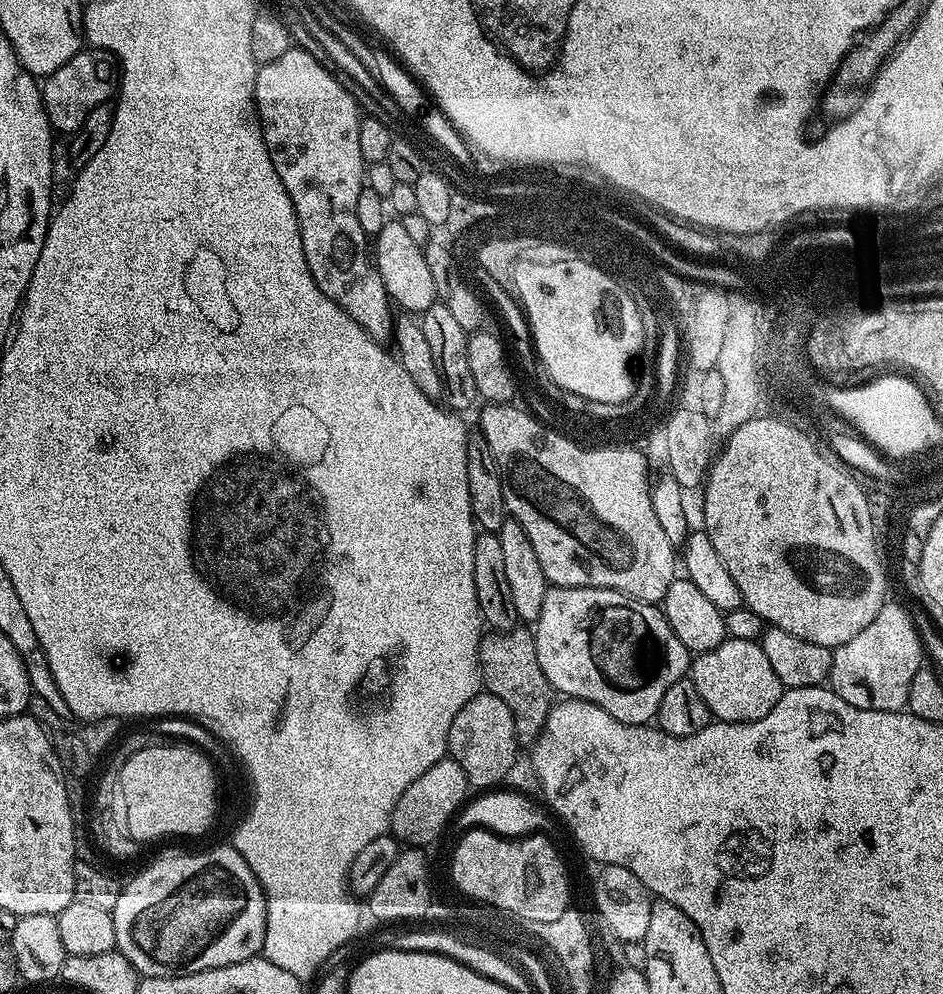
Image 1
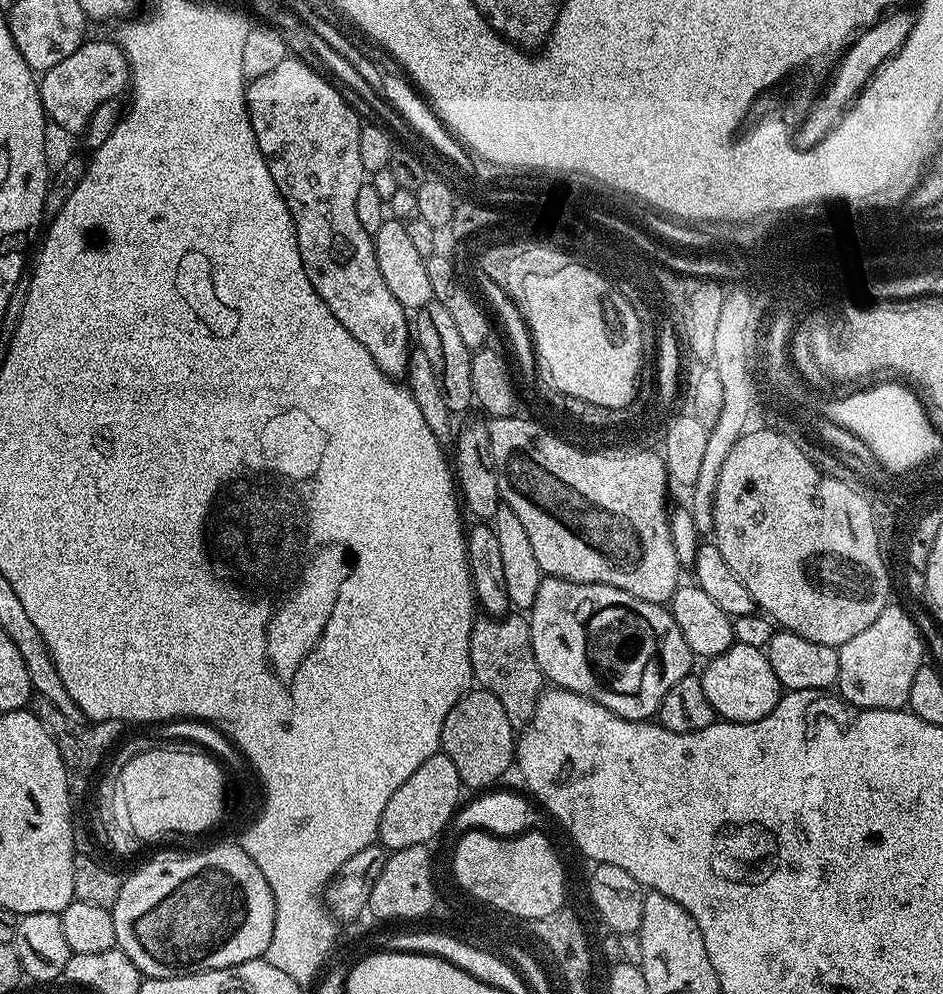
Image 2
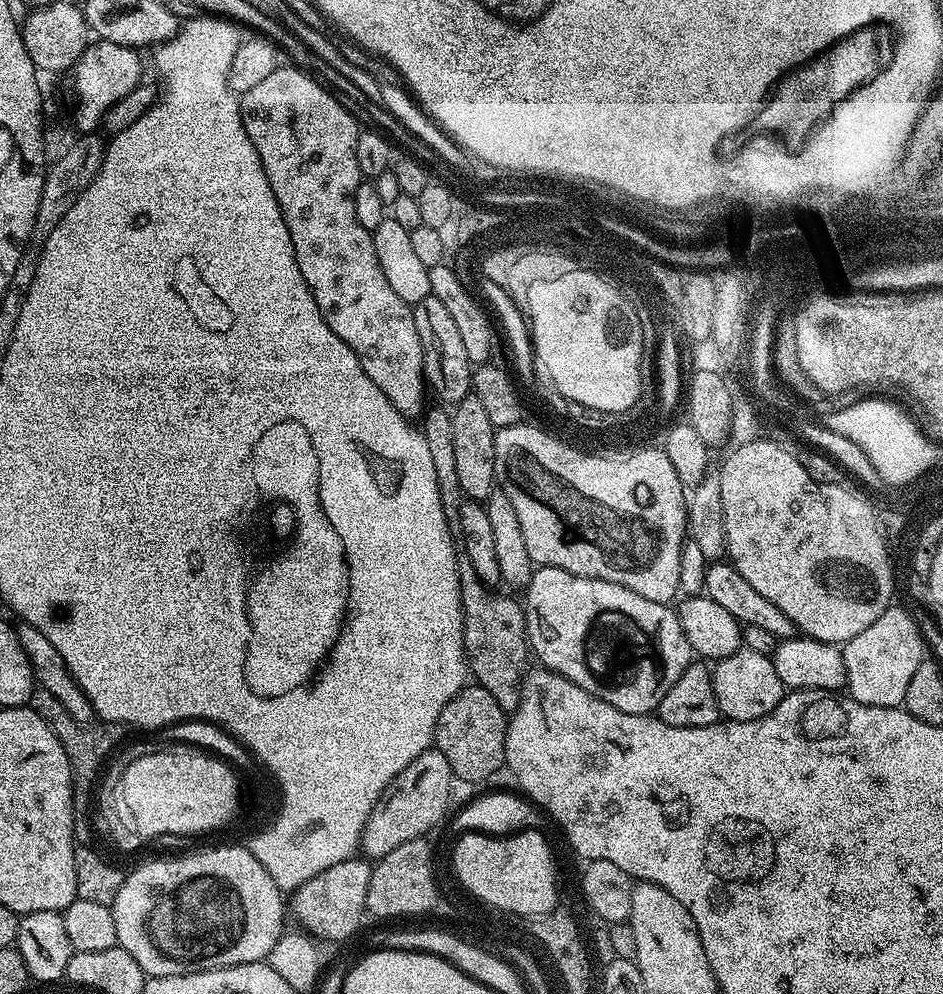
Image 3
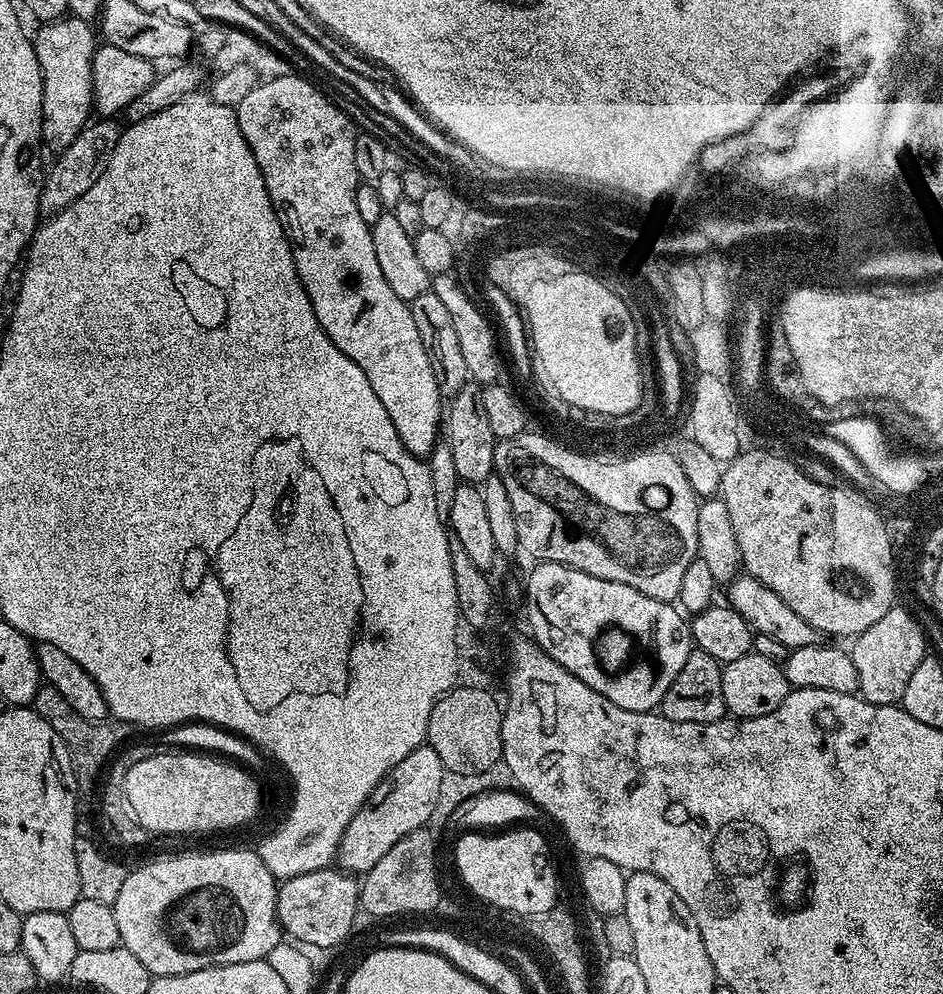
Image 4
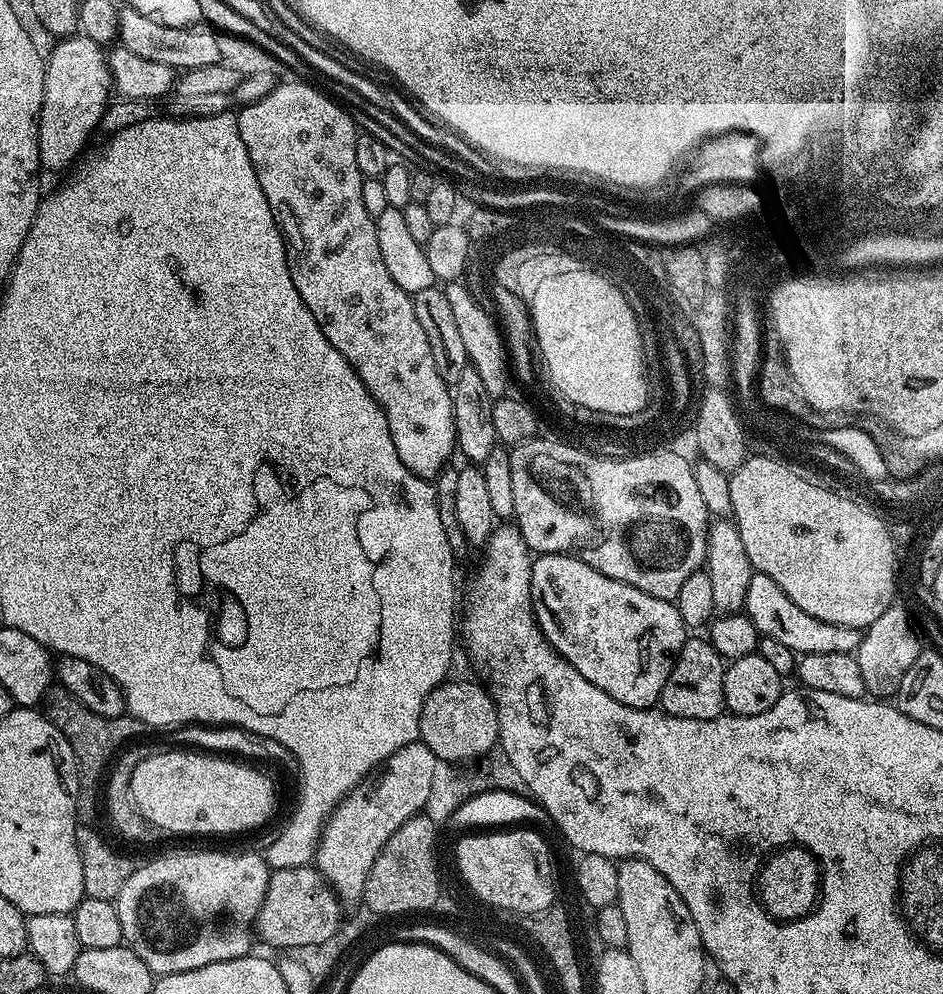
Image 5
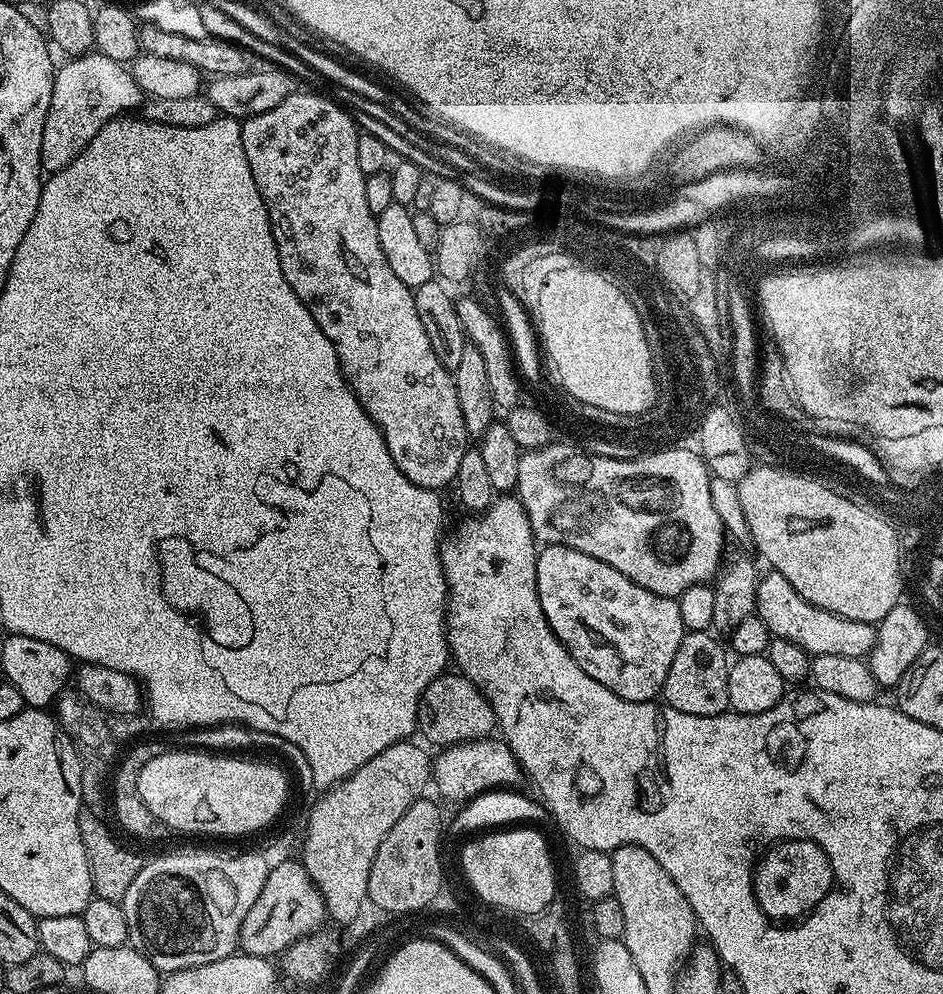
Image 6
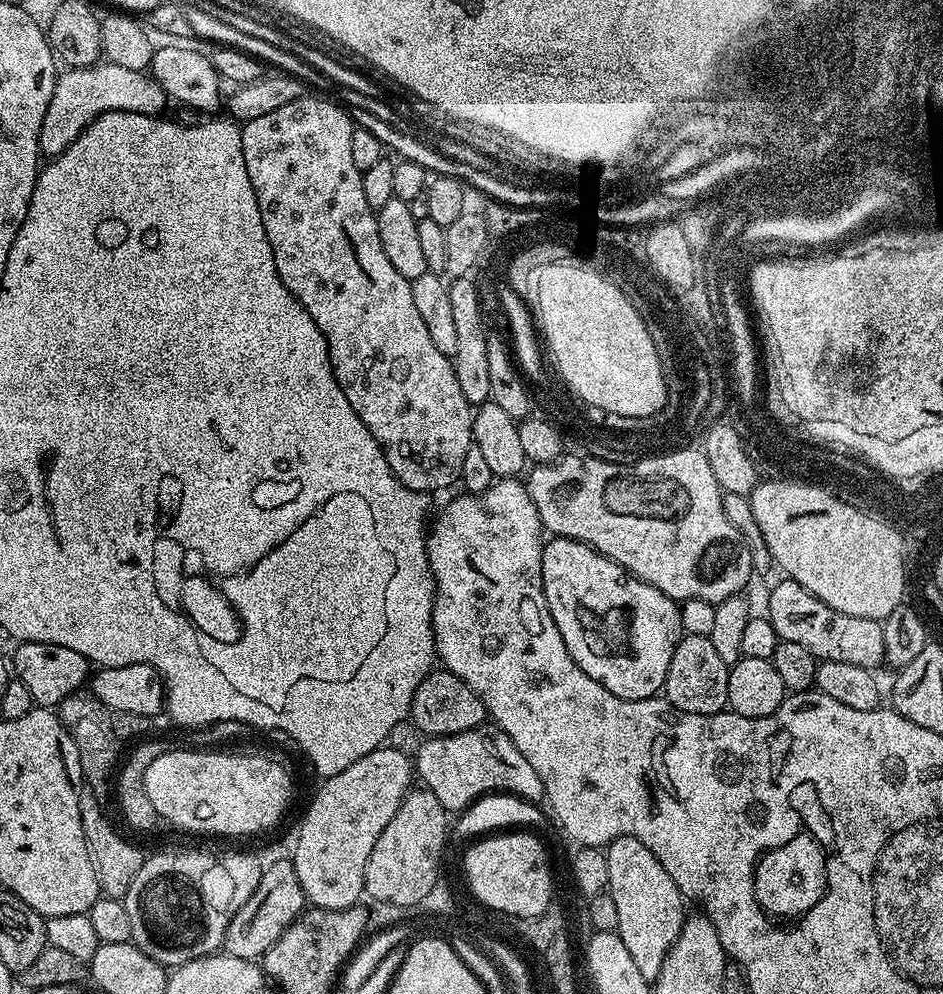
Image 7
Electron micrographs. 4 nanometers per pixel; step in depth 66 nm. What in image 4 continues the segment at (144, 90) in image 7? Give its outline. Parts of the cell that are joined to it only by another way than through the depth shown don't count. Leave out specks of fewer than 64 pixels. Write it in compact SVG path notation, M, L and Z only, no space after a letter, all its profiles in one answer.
M63 18L41 23L34 35L36 57L44 75L42 90L42 140L55 150L63 150L74 142L94 112L92 99L92 55L97 41L92 41L94 28L87 20Z

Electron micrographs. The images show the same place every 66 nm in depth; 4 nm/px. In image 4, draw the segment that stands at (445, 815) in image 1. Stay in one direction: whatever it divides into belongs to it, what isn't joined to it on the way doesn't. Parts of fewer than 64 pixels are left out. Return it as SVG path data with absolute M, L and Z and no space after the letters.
M421 746L406 754L398 766L388 771L384 781L372 791L354 818L350 818L350 826L346 826L340 839L339 867L349 874L369 872L378 858L382 858L382 854L394 846L394 842L419 830L421 822L433 819L437 815L435 812L440 804L440 795L444 792L444 776L444 763L433 748Z

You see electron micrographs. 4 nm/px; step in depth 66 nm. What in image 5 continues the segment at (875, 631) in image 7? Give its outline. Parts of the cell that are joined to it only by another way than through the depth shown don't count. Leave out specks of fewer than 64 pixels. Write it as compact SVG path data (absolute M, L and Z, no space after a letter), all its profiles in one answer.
M753 571L750 586L746 586L746 602L743 611L754 622L761 636L774 638L774 642L782 642L782 646L790 646L790 650L797 654L842 654L855 653L860 644L861 629L850 626L834 626L830 622L822 622L806 610L794 606L790 598L765 572Z

